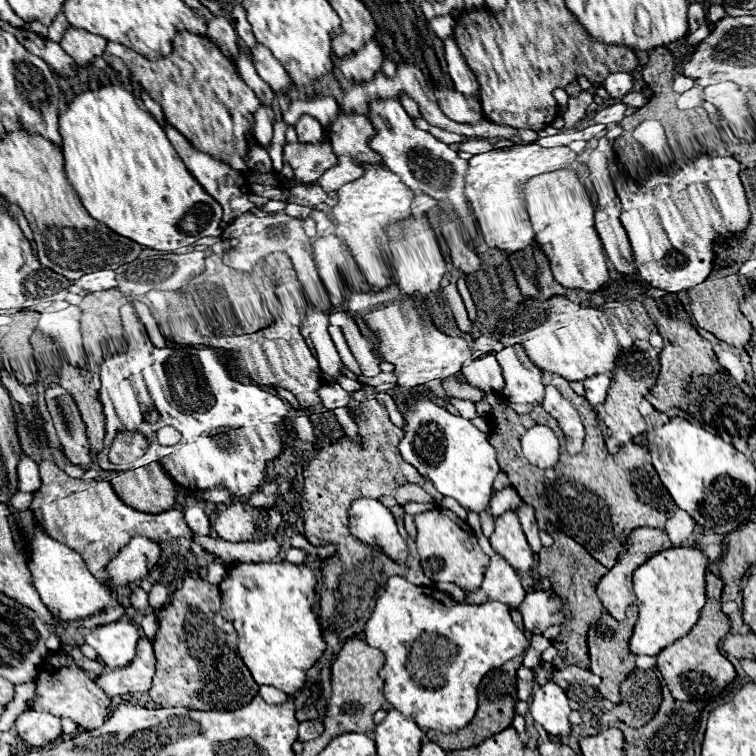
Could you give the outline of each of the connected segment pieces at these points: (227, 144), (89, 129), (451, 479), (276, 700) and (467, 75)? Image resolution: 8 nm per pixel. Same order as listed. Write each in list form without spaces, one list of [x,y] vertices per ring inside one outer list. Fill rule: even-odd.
[[[181,30],[173,40],[171,54],[161,56],[159,60],[147,60],[117,42],[109,42],[105,52],[123,62],[131,80],[143,86],[143,90],[163,108],[167,122],[175,126],[197,150],[215,156],[245,176],[251,176],[247,166],[247,136],[253,130],[253,112],[261,102],[239,76],[235,62],[227,58],[209,36]]]
[[[109,84],[77,94],[69,102],[67,110],[59,114],[59,134],[59,150],[65,160],[65,172],[79,200],[97,222],[105,224],[119,236],[125,236],[145,248],[175,252],[181,246],[195,244],[203,236],[221,234],[221,204],[209,196],[185,168],[157,120],[147,110],[139,108],[135,96],[123,87]]]
[[[423,398],[423,400],[415,402],[407,410],[403,432],[405,432],[405,436],[399,442],[399,452],[401,452],[403,460],[409,462],[411,466],[415,466],[425,480],[431,480],[433,486],[437,488],[437,492],[441,492],[443,496],[455,498],[463,508],[473,510],[473,512],[483,512],[483,510],[489,508],[489,502],[491,502],[491,496],[493,496],[491,484],[493,484],[493,480],[499,472],[499,464],[497,464],[497,458],[495,458],[495,448],[487,440],[487,434],[477,430],[463,416],[449,414],[445,408],[437,406],[429,398]]]
[[[261,686],[261,688],[259,688],[259,696],[261,696],[267,704],[283,704],[283,702],[287,700],[287,696],[285,696],[281,690],[273,688],[273,686]]]
[[[445,42],[445,60],[447,72],[455,84],[455,90],[461,92],[463,96],[477,96],[477,90],[479,90],[477,78],[465,64],[465,58],[461,56],[455,42]]]

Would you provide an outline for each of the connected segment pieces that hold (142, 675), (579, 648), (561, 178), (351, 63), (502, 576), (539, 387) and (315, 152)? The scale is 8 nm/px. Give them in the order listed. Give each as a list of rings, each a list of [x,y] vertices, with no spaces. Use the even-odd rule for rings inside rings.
[[[142,636],[137,645],[135,658],[123,668],[107,670],[95,678],[95,684],[109,696],[121,696],[129,692],[147,692],[152,686],[156,659],[152,643]]]
[[[551,530],[551,536],[555,544],[551,548],[543,548],[539,552],[539,574],[547,576],[551,580],[553,590],[565,600],[567,606],[567,620],[563,622],[561,638],[565,638],[565,656],[563,660],[567,664],[575,664],[579,668],[589,666],[589,652],[587,652],[587,630],[589,626],[603,614],[603,604],[595,594],[595,584],[607,574],[607,568],[599,564],[583,546],[579,546],[573,538],[559,530]]]
[[[557,170],[535,176],[525,184],[525,206],[537,234],[537,242],[549,258],[555,280],[565,288],[583,292],[599,290],[607,280],[605,250],[593,224],[591,200],[573,170]]]
[[[369,40],[359,52],[345,56],[341,60],[341,70],[347,80],[365,82],[381,72],[381,64],[383,64],[381,44],[377,40]]]
[[[479,534],[477,536],[481,550],[489,556],[489,566],[485,570],[485,578],[483,584],[477,592],[467,594],[467,602],[469,604],[483,604],[489,600],[497,600],[503,602],[511,608],[517,608],[521,604],[521,600],[525,598],[525,590],[521,586],[519,574],[515,572],[515,568],[493,550],[493,546],[489,544],[489,540]]]
[[[509,346],[497,352],[497,360],[503,368],[505,388],[503,396],[509,402],[519,404],[541,404],[543,402],[543,382],[541,370],[533,366],[521,346]]]
[[[329,140],[321,144],[287,144],[283,150],[283,162],[295,170],[295,178],[301,182],[315,182],[325,170],[335,166],[337,156],[333,154]]]

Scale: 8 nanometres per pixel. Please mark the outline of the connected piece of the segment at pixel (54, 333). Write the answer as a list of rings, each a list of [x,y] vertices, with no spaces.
[[[69,306],[61,312],[49,312],[41,314],[37,330],[51,336],[53,342],[63,348],[67,360],[73,366],[83,366],[83,342],[81,342],[81,330],[79,330],[79,318],[81,308]]]

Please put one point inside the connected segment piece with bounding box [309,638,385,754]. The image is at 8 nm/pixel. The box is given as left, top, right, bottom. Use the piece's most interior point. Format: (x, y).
(355, 673)

